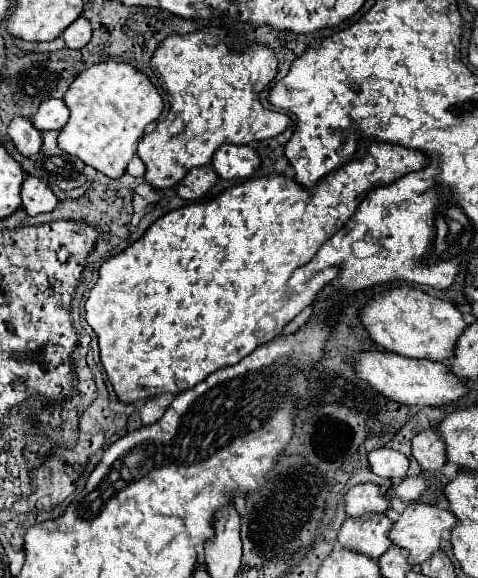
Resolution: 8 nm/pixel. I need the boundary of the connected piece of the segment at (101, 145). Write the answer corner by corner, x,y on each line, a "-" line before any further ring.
118,61
96,63
82,71
72,81
72,87
68,87
64,103
70,109
70,119
58,133
58,147
110,179
124,175
146,127
154,123
164,109
164,101
150,79
130,63

